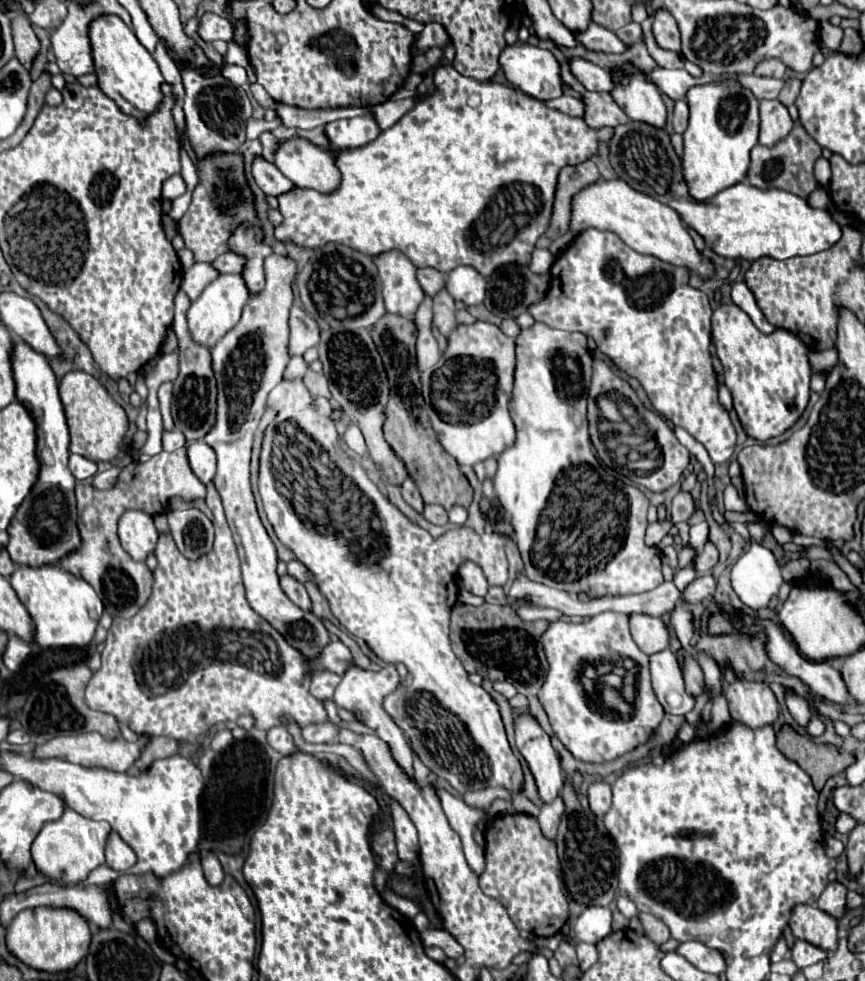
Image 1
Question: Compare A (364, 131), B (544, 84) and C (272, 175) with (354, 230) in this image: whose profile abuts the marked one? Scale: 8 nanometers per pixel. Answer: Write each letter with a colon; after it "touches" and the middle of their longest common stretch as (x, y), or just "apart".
A: touches (359, 146)
B: touches (525, 93)
C: touches (285, 191)

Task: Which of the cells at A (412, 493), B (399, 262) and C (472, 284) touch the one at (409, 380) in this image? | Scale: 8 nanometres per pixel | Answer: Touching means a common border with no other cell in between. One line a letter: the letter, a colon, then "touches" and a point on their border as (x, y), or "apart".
A: touches (417, 488)
B: touches (399, 314)
C: apart

